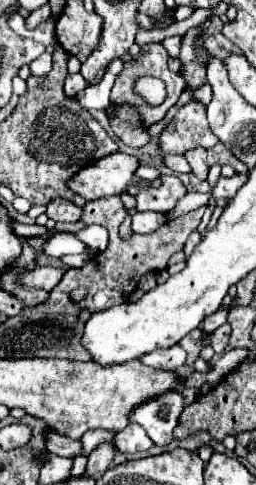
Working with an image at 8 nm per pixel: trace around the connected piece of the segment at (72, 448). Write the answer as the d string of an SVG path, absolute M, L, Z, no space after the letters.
M48 428L48 430L44 432L44 438L46 438L46 448L48 448L48 452L52 452L52 454L68 456L68 458L76 458L76 456L82 454L82 442L80 442L80 440L72 440L72 438L60 436L60 434L56 434L52 428Z

